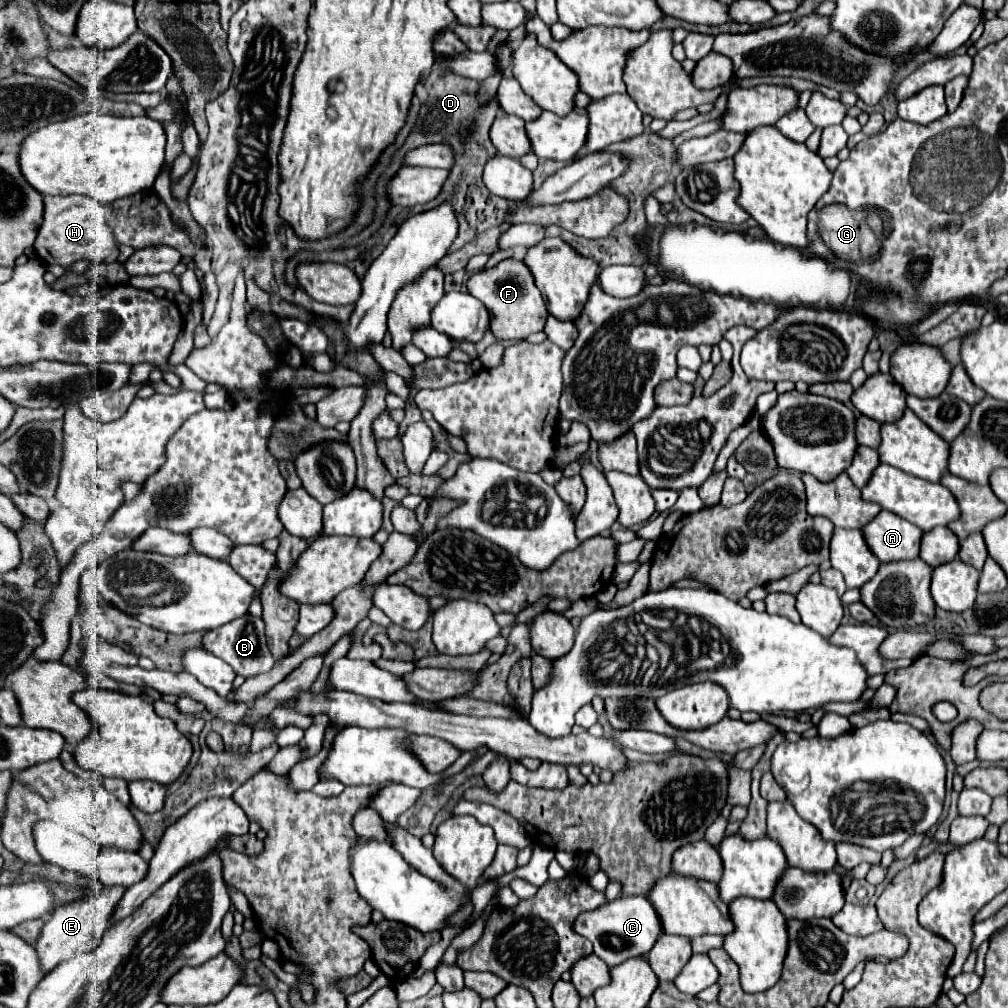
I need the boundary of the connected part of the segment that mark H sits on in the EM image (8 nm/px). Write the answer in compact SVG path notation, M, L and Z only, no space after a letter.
M44 196L44 222L34 244L40 260L46 264L60 264L62 268L78 260L116 262L118 244L104 218L96 216L96 208L102 206L88 196Z

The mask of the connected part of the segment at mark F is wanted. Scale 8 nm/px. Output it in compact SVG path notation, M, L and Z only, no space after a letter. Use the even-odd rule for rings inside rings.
M508 258L502 260L494 268L486 268L482 272L476 272L468 280L468 292L478 298L488 310L490 310L490 330L500 340L524 340L534 332L540 332L546 324L548 310L542 300L540 290L534 284L534 278L526 264L520 260Z

